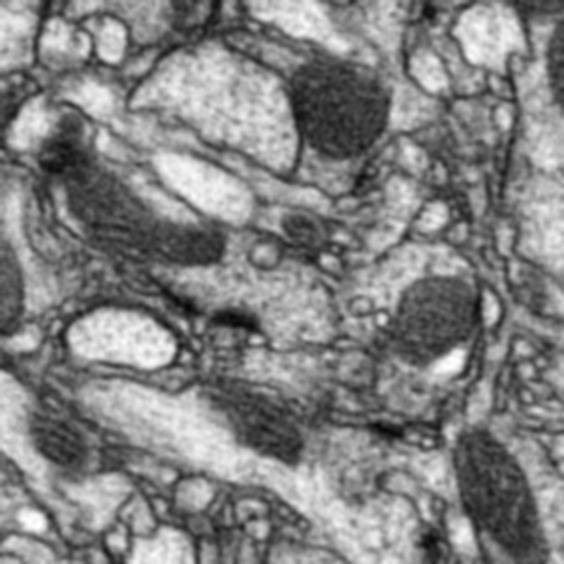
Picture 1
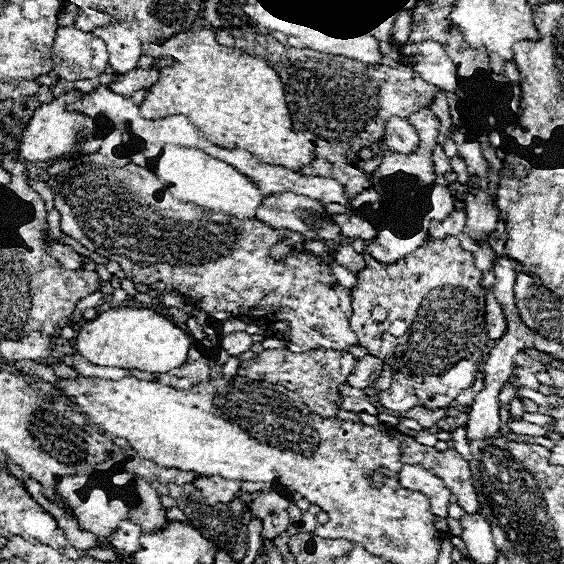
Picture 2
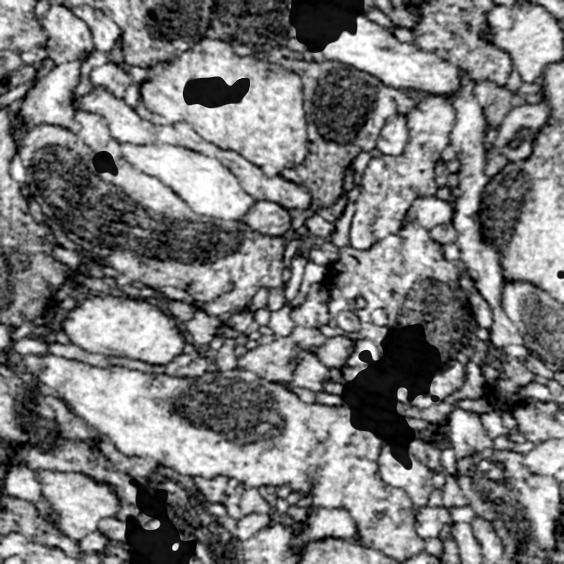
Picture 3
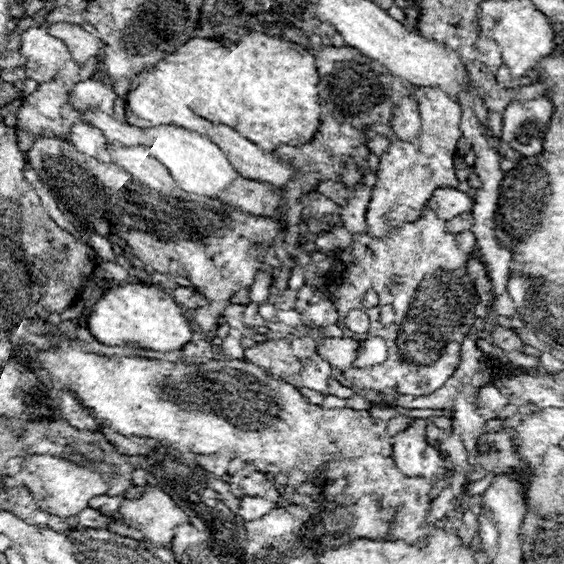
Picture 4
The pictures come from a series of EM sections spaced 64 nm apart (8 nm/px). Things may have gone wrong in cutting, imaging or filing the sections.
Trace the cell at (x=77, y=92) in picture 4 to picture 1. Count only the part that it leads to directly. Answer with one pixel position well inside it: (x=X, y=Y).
(x=139, y=66)

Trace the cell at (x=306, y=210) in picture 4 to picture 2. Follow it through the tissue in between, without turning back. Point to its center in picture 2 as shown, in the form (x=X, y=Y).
(x=351, y=226)

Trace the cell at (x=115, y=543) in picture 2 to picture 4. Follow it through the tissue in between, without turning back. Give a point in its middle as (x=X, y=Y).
(x=104, y=503)

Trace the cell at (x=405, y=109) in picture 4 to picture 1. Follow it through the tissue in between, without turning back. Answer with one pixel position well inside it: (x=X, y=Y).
(x=413, y=156)

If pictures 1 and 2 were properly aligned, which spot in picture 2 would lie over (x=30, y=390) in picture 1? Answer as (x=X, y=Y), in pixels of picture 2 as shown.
(x=40, y=396)

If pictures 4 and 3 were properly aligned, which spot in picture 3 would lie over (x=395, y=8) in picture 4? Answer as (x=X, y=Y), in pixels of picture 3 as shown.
(x=384, y=18)

